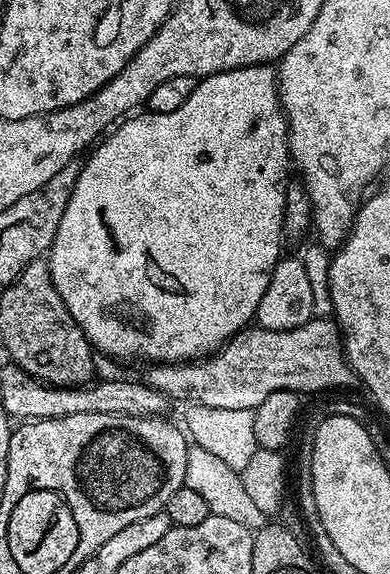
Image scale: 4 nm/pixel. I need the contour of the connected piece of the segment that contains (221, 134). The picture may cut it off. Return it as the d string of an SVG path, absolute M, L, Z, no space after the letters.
M271 65L242 67L203 76L196 82L193 97L189 97L177 113L135 113L124 118L82 160L69 205L65 205L65 213L61 213L61 225L57 225L57 237L53 237L46 260L63 304L85 333L92 348L100 356L112 355L115 359L148 359L146 362L151 365L182 363L214 355L238 331L244 330L254 320L257 305L261 305L261 297L265 297L265 289L269 289L271 274L281 258L279 246L283 247L285 243L282 221L286 185L289 182L287 167L289 171L287 116L283 113L283 102L279 100L277 71Z

